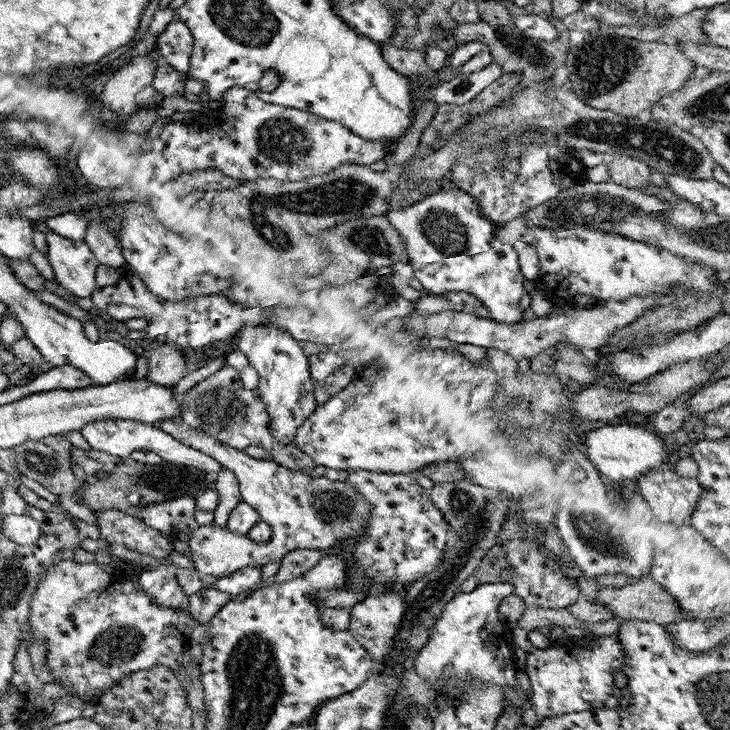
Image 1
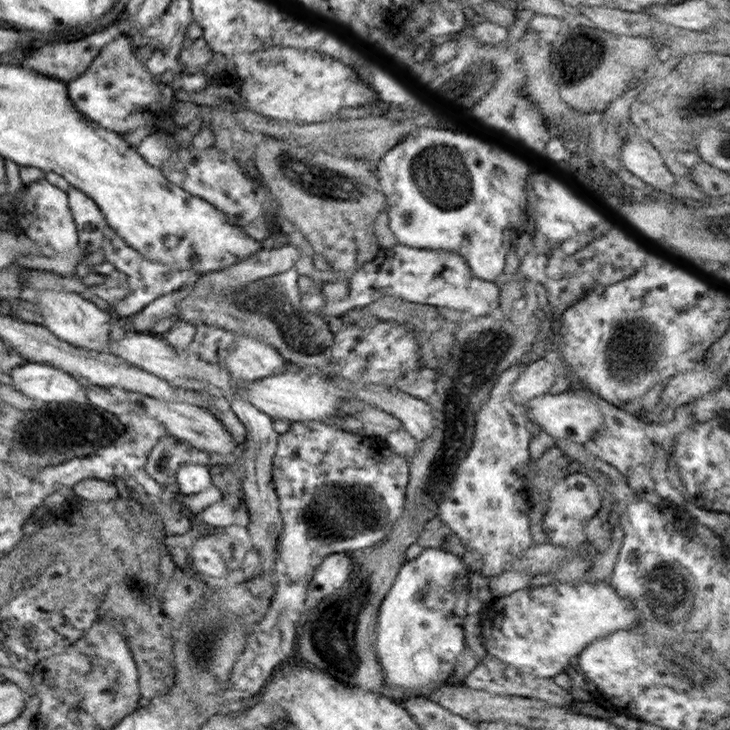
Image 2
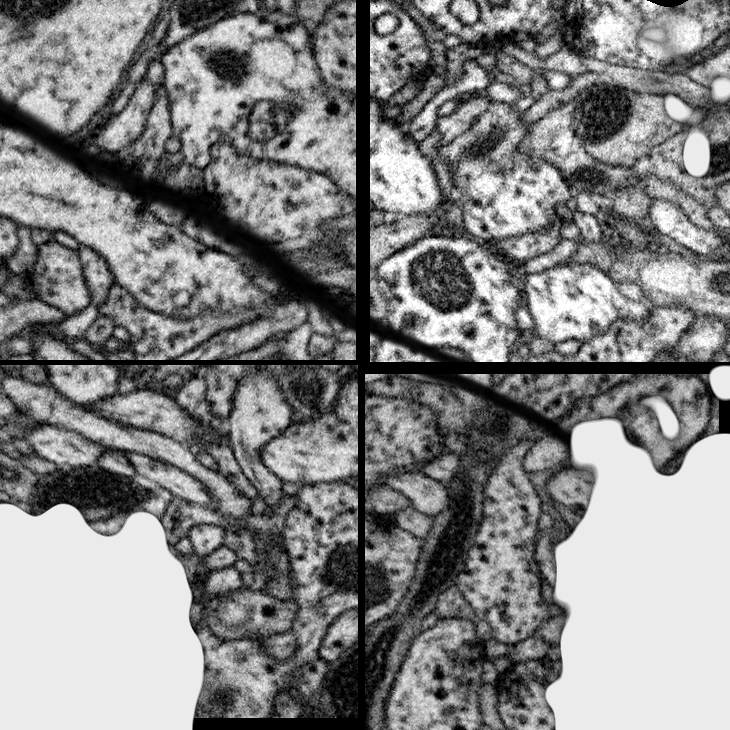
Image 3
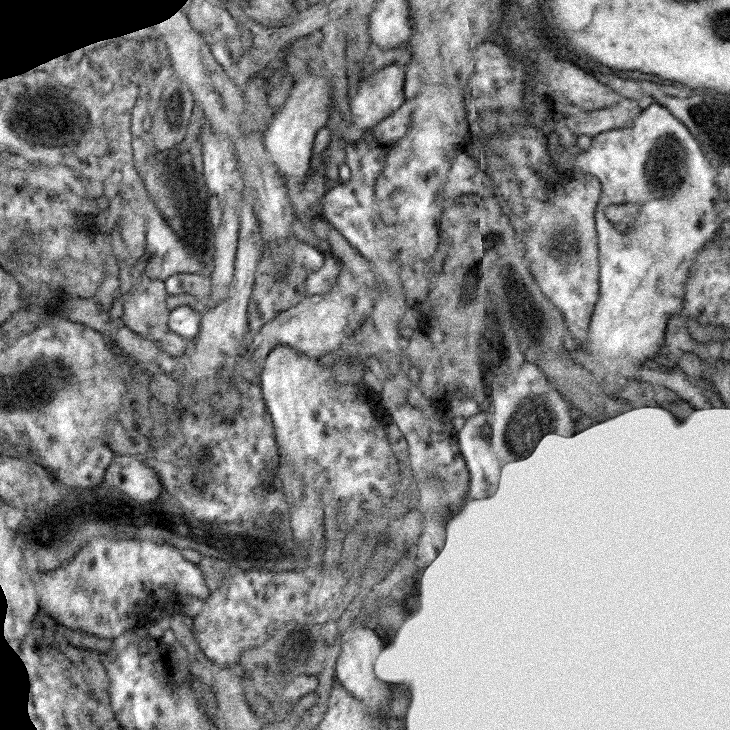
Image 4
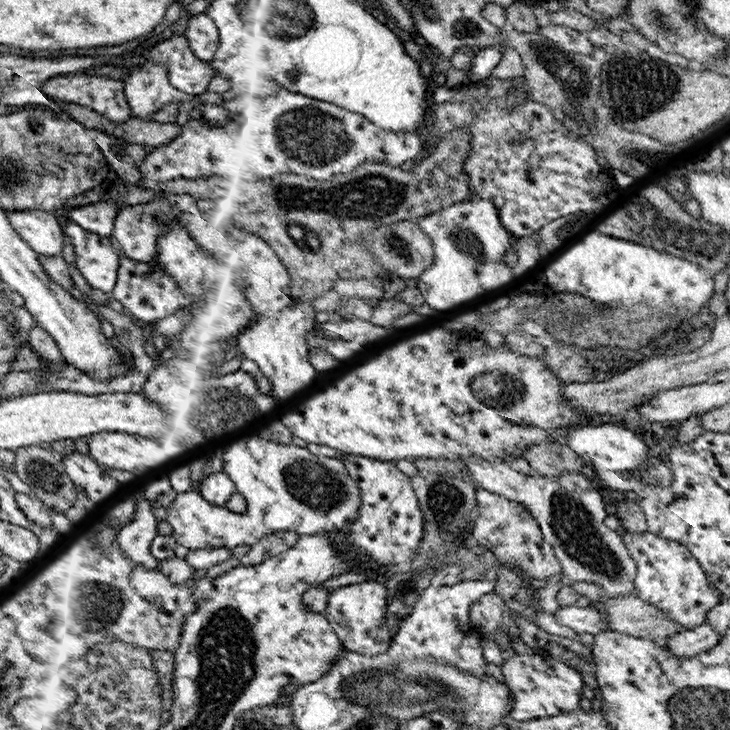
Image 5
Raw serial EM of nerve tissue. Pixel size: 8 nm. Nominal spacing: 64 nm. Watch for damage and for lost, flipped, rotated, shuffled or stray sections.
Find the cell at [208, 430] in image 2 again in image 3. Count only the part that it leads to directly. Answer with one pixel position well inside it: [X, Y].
[181, 485]

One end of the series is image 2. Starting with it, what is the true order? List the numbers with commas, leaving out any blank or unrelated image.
2, 3, 4, 1, 5

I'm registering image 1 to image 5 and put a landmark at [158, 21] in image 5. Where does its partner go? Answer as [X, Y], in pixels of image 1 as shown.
[133, 29]

